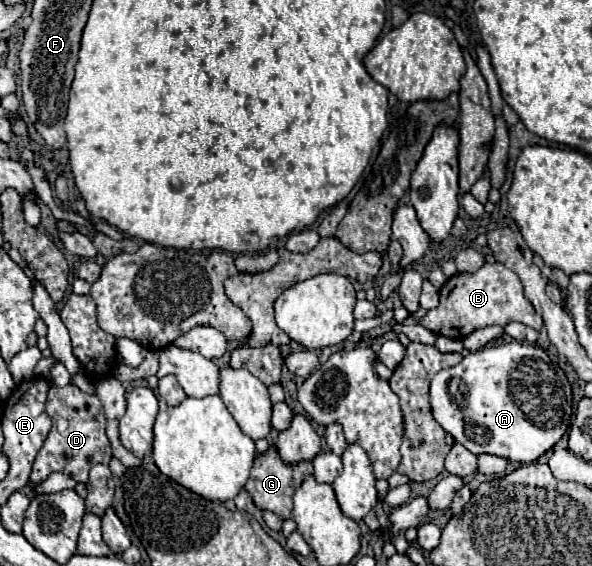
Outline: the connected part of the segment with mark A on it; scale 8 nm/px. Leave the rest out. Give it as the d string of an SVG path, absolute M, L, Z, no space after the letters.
M510 340L470 352L460 364L440 370L430 386L430 404L436 422L452 434L454 442L466 446L472 454L494 454L510 462L528 464L548 452L568 430L572 416L572 388L566 374L542 348Z

